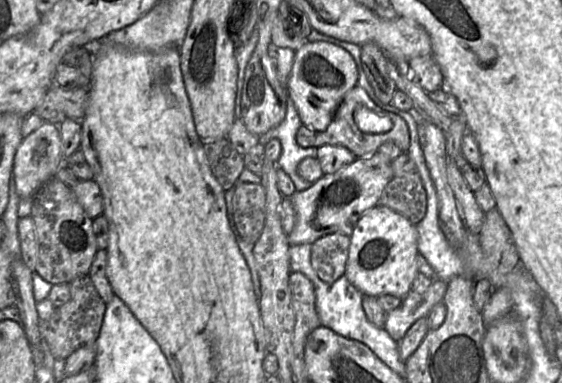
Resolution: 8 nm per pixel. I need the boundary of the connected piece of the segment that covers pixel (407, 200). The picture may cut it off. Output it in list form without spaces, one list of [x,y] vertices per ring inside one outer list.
[[[418,172],[394,177],[383,191],[380,204],[401,214],[414,225],[421,222],[427,213],[428,199]]]

